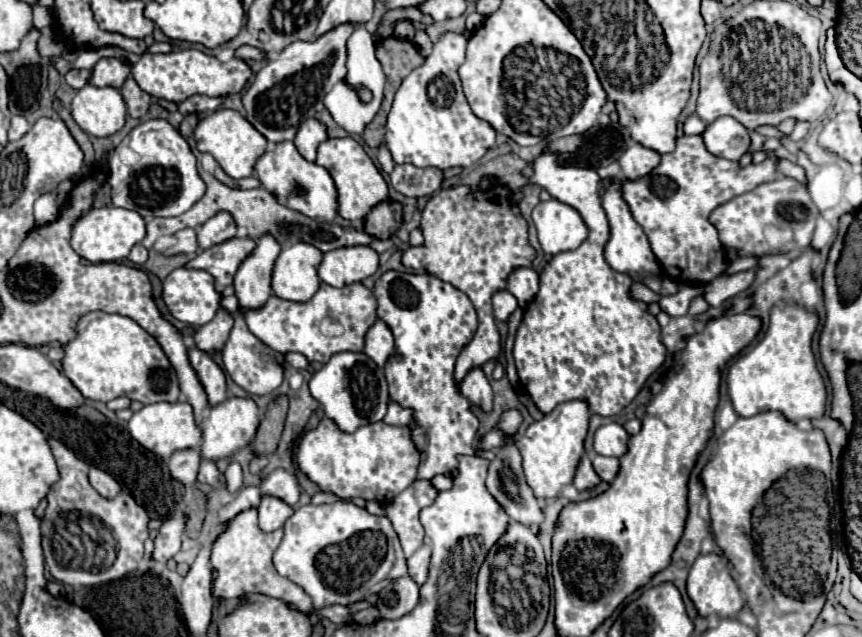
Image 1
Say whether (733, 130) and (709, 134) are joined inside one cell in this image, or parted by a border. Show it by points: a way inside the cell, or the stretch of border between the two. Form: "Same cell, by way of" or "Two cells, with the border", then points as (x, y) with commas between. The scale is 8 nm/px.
Same cell, by way of (720, 131)

